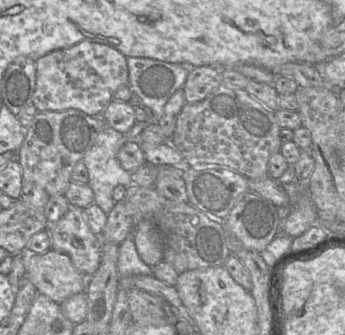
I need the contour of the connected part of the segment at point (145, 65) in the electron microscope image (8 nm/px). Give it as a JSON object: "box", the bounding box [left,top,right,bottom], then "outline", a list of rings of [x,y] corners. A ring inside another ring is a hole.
{"box":[127,57,188,142],"outline":[[[127,57],[128,86],[135,93],[141,102],[153,112],[153,118],[144,122],[135,123],[127,132],[127,139],[131,142],[139,141],[142,131],[151,124],[158,124],[168,99],[178,89],[183,88],[188,76],[188,71],[180,66],[181,63],[168,63],[147,57]]]}

